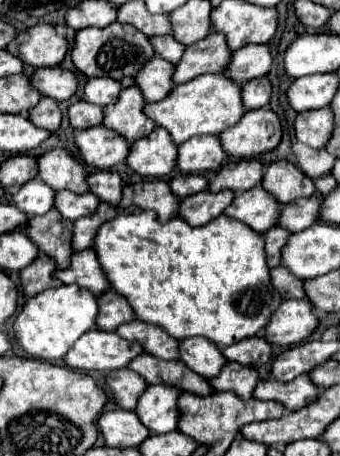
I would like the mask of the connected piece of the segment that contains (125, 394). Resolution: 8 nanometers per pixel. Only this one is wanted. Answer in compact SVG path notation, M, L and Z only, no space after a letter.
M120 368L120 370L112 370L106 376L106 386L112 390L112 396L120 408L134 410L140 392L144 392L148 384L136 372L128 368Z

